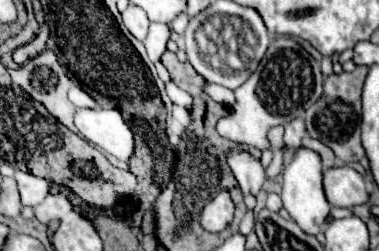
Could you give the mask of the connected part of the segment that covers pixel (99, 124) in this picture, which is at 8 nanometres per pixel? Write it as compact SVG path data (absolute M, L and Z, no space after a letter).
M78 108L74 124L82 138L96 144L100 150L128 162L134 152L134 136L118 110Z

